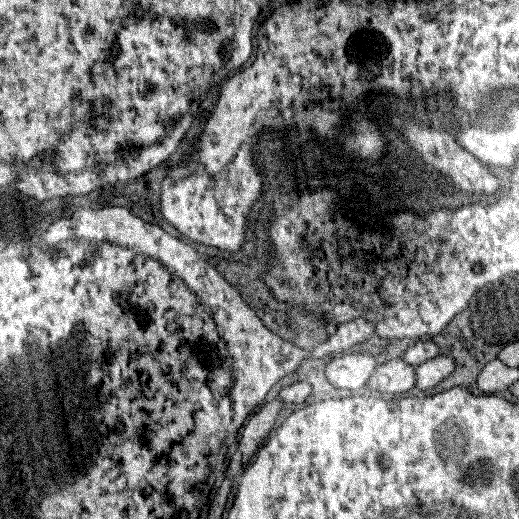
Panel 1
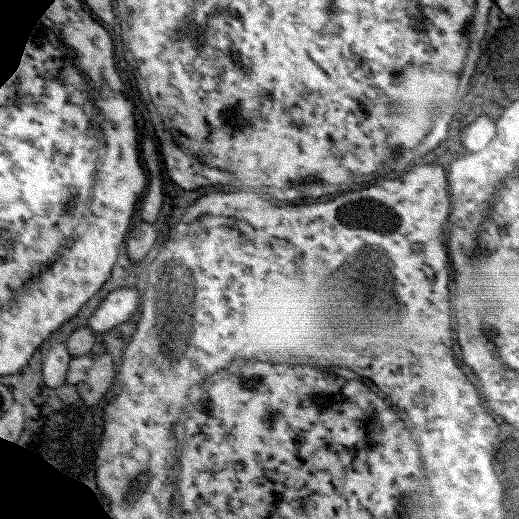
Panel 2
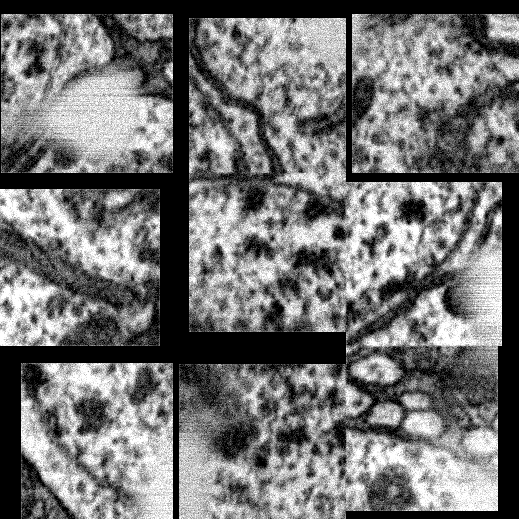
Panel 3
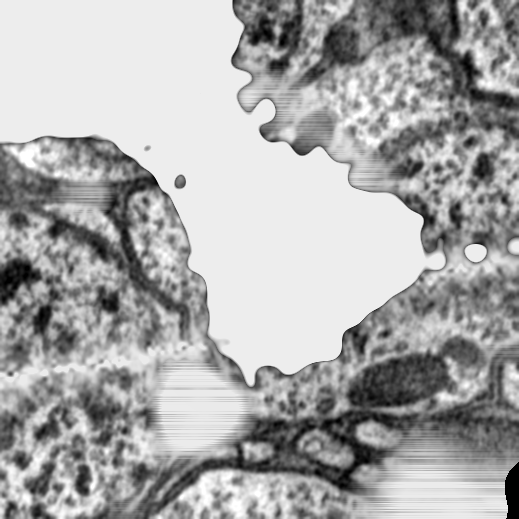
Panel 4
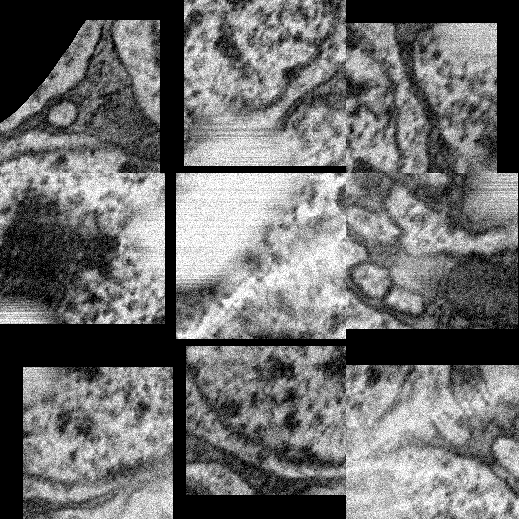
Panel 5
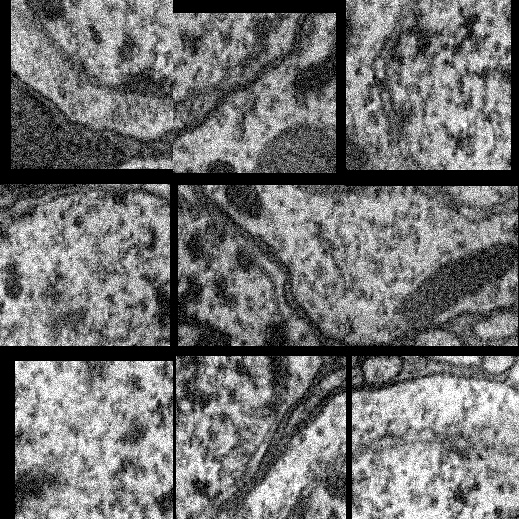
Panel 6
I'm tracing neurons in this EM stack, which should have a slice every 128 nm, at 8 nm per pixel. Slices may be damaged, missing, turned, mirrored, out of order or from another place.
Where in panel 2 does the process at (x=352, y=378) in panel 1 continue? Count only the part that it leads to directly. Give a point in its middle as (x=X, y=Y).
(x=118, y=305)

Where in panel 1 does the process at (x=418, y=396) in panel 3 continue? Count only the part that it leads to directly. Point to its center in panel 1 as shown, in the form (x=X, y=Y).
(x=420, y=353)

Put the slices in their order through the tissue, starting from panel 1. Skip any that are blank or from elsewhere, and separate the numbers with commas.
1, 5, 3, 4, 6, 2

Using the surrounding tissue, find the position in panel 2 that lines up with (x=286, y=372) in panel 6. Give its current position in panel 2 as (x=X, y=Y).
(x=192, y=152)

